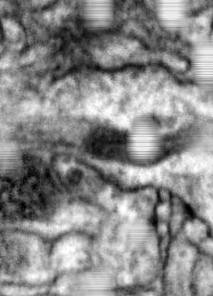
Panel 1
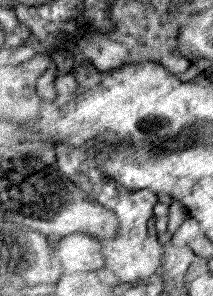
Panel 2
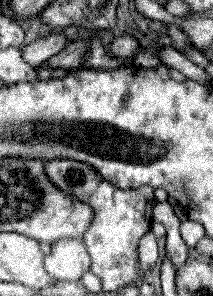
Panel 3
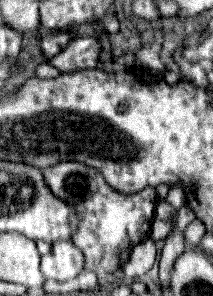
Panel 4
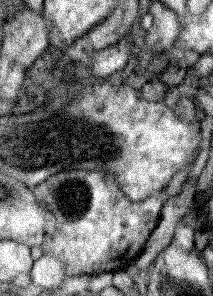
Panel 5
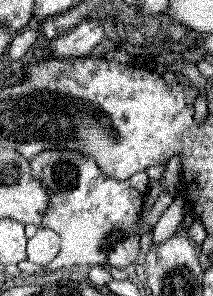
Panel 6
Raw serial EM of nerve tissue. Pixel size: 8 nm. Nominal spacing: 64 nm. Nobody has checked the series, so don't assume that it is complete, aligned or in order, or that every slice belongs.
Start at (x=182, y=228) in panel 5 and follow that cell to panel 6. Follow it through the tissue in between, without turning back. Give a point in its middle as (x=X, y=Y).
(x=171, y=221)

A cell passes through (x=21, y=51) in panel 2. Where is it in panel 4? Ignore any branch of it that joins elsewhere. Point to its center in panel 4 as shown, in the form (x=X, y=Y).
(x=57, y=43)

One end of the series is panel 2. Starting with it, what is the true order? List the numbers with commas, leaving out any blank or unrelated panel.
2, 1, 3, 4, 6, 5

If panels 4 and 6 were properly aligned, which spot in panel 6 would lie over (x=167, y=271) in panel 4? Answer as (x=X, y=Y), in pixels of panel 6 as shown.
(x=154, y=266)

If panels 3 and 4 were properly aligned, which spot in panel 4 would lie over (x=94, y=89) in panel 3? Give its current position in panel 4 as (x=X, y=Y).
(x=96, y=88)

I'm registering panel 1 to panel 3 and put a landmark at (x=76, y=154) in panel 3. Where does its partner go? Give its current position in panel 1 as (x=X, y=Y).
(x=77, y=155)

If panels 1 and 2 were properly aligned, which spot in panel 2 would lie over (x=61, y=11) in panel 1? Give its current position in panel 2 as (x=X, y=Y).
(x=60, y=11)

